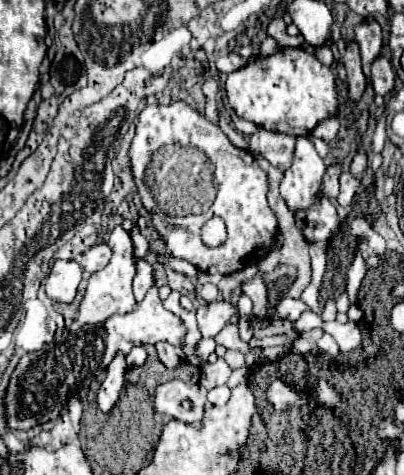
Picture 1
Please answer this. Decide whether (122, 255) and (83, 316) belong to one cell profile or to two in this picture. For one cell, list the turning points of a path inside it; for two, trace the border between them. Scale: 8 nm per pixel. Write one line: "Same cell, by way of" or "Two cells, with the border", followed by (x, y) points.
Same cell, by way of (104, 285)

